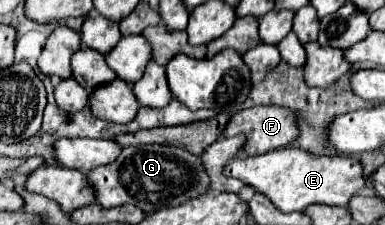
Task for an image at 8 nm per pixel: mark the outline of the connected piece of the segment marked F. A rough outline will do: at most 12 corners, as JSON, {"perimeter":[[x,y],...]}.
{"perimeter":[[283,106],[239,110],[223,136],[265,154],[299,136],[299,114]]}

